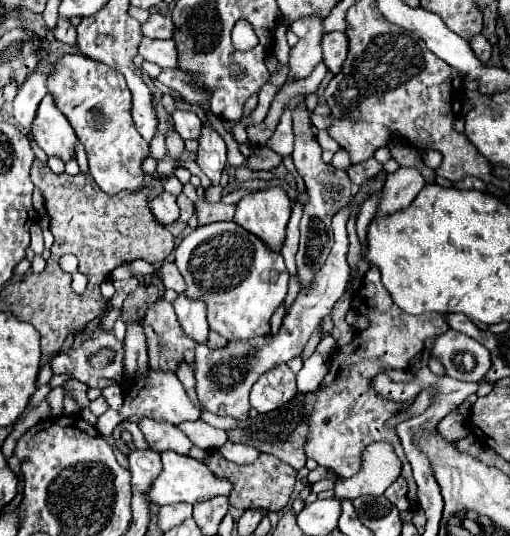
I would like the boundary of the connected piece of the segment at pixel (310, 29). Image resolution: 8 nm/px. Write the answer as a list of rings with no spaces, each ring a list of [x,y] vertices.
[[[298,19],[290,25],[290,31],[298,35],[298,43],[290,49],[290,75],[294,79],[306,79],[314,67],[322,61],[322,21],[320,19]]]

